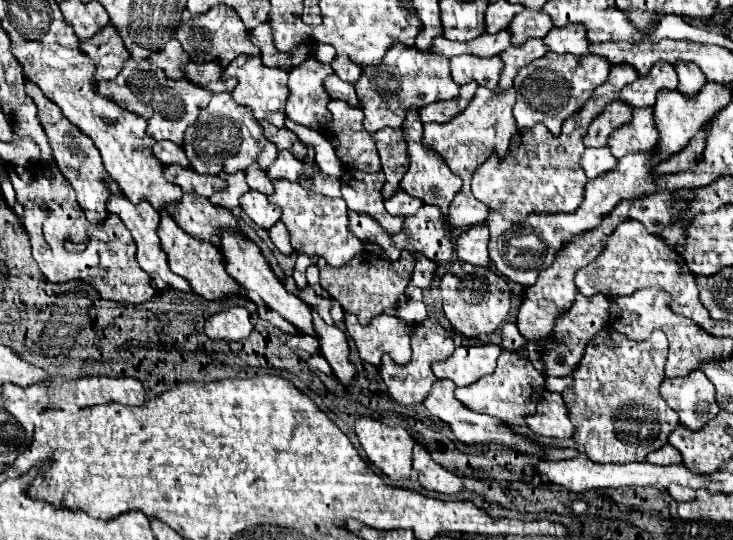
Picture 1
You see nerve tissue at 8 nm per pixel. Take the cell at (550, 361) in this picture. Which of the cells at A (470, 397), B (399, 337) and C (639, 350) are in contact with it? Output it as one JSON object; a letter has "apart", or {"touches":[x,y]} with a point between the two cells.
{"A":{"touches":[535,367]},"B":"apart","C":{"touches":[587,343]}}

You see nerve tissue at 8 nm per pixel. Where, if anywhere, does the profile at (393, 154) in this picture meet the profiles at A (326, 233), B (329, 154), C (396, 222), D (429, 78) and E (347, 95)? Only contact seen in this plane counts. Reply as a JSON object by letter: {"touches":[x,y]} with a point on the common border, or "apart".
{"A":"apart","B":"apart","C":{"touches":[382,185]},"D":{"touches":[387,126]},"E":"apart"}

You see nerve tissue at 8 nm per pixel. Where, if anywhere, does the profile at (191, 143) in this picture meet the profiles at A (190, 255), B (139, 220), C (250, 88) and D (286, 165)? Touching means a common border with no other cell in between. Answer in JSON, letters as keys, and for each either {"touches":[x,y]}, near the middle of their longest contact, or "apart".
{"A":"apart","B":"apart","C":{"touches":[245,106]},"D":{"touches":[274,160]}}

